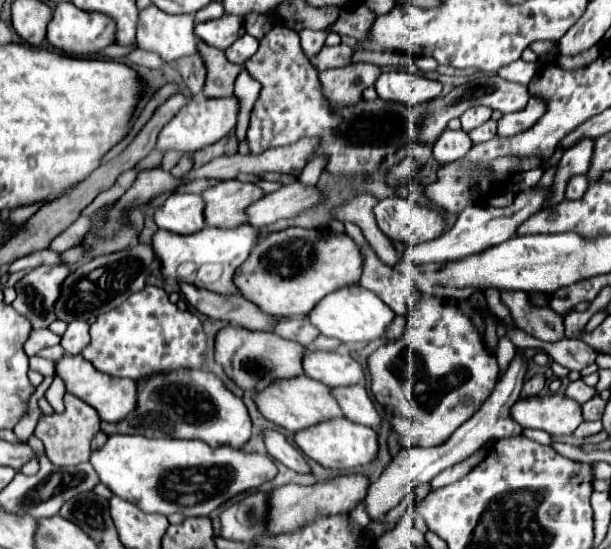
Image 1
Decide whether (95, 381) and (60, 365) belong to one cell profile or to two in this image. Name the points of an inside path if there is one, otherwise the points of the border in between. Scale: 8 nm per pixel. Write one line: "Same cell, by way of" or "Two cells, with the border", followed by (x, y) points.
Same cell, by way of (78, 375)

